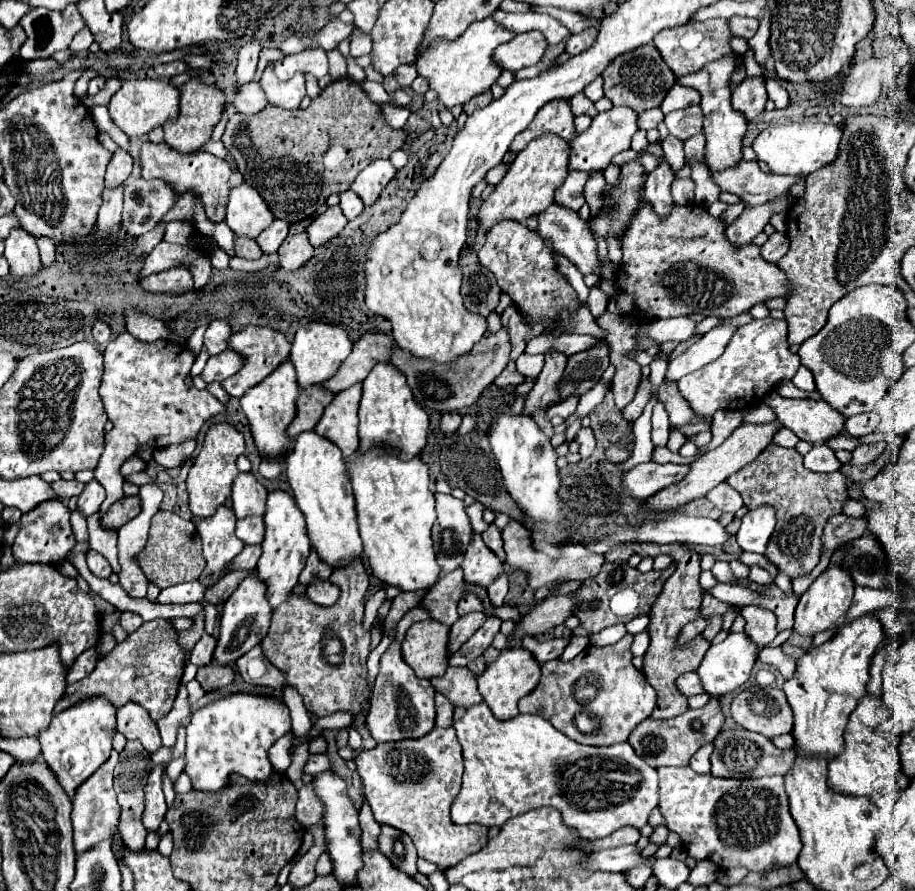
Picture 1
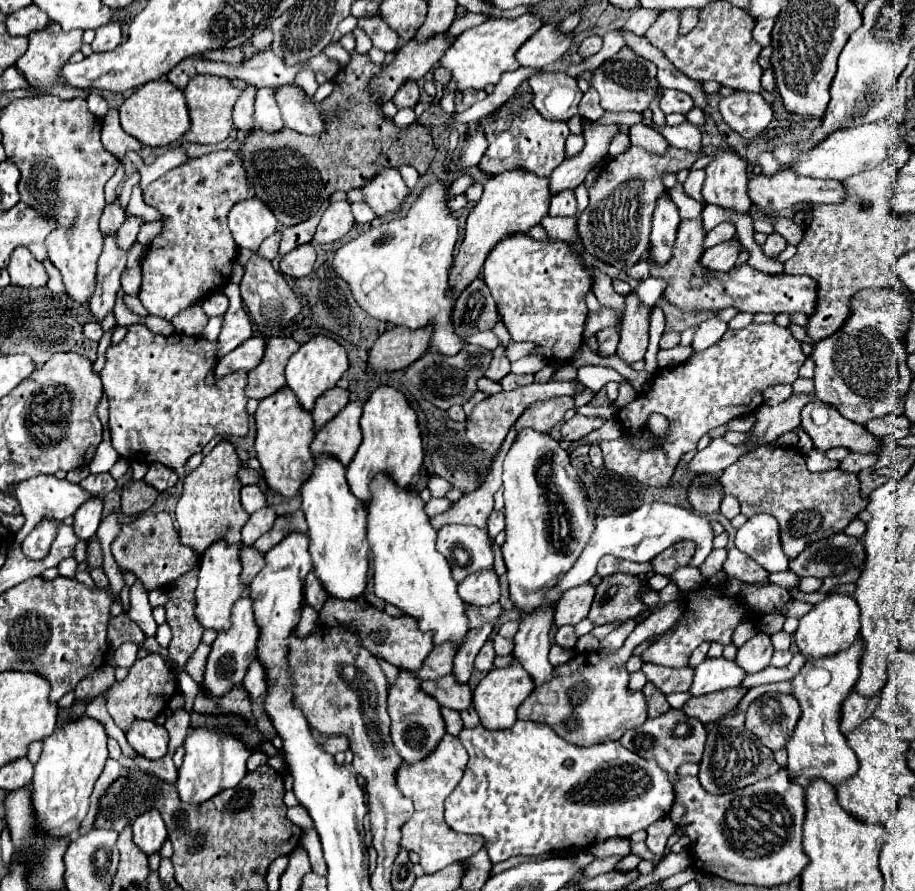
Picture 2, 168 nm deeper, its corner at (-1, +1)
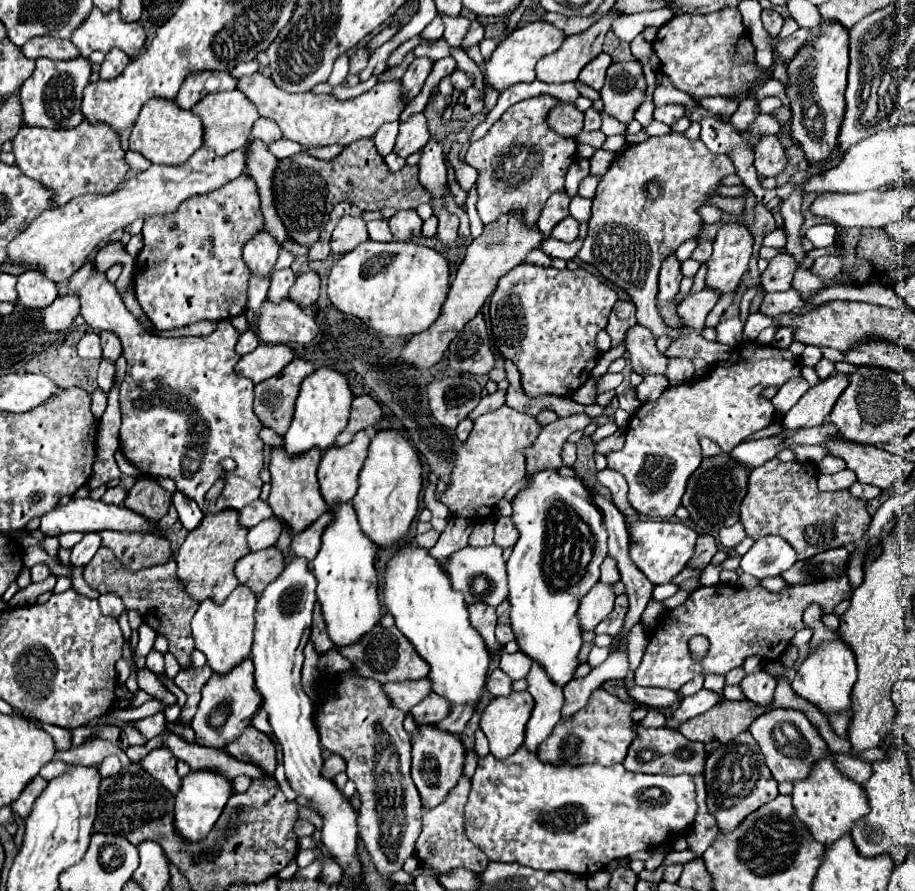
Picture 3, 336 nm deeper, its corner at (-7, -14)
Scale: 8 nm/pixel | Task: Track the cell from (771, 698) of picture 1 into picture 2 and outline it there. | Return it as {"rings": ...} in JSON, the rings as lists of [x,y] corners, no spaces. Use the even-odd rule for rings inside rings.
{"rings":[[[764,694],[746,712],[746,728],[772,752],[786,748],[798,720],[800,704],[790,694]]]}

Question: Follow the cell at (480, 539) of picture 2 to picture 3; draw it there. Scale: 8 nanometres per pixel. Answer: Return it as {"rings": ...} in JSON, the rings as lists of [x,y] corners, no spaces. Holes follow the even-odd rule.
{"rings":[[[488,545],[488,547],[464,547],[456,553],[452,553],[448,557],[446,563],[446,571],[450,575],[452,587],[460,593],[464,593],[466,603],[476,603],[476,601],[484,601],[492,607],[498,607],[506,597],[508,597],[508,581],[506,581],[506,561],[502,559],[502,549],[496,545]],[[474,581],[484,581],[480,585],[476,585]]]}

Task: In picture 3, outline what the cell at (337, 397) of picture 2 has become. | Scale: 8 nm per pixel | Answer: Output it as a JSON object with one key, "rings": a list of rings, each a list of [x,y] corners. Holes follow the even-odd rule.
{"rings":[[[362,395],[362,397],[356,397],[352,401],[352,409],[350,409],[350,419],[348,419],[348,425],[346,429],[336,437],[336,445],[346,445],[352,441],[352,435],[360,429],[366,429],[370,425],[374,425],[376,421],[380,421],[382,417],[382,409],[380,405],[368,397],[368,395]]]}

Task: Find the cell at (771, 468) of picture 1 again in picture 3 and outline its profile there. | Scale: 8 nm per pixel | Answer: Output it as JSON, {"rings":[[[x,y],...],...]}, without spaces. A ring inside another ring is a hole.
{"rings":[[[770,459],[768,463],[764,463],[762,467],[756,467],[750,471],[748,475],[748,493],[742,499],[740,505],[740,523],[744,525],[748,537],[752,539],[760,539],[766,535],[780,535],[782,539],[786,539],[798,559],[810,559],[826,549],[836,549],[836,547],[848,547],[848,545],[858,545],[864,539],[864,533],[870,527],[870,513],[866,511],[866,501],[858,499],[854,495],[850,495],[850,491],[820,491],[816,487],[816,477],[818,477],[818,469],[816,463],[800,463],[800,461],[792,461],[792,463],[782,463],[780,459]]]}

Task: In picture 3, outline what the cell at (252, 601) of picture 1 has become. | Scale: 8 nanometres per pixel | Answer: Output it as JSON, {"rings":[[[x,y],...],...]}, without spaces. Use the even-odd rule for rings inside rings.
{"rings":[[[246,657],[242,663],[238,663],[232,671],[224,675],[214,673],[210,681],[202,687],[202,701],[192,719],[192,729],[198,735],[198,745],[222,749],[224,743],[236,739],[236,735],[240,735],[240,731],[252,723],[254,713],[260,709],[260,705],[262,699],[254,685],[254,663],[250,657]]]}

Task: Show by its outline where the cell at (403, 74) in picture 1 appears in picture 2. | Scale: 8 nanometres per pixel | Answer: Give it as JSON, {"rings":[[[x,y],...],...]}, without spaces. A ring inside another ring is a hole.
{"rings":[[[405,82],[395,93],[392,101],[398,109],[414,108],[420,100],[420,90],[416,82]]]}

